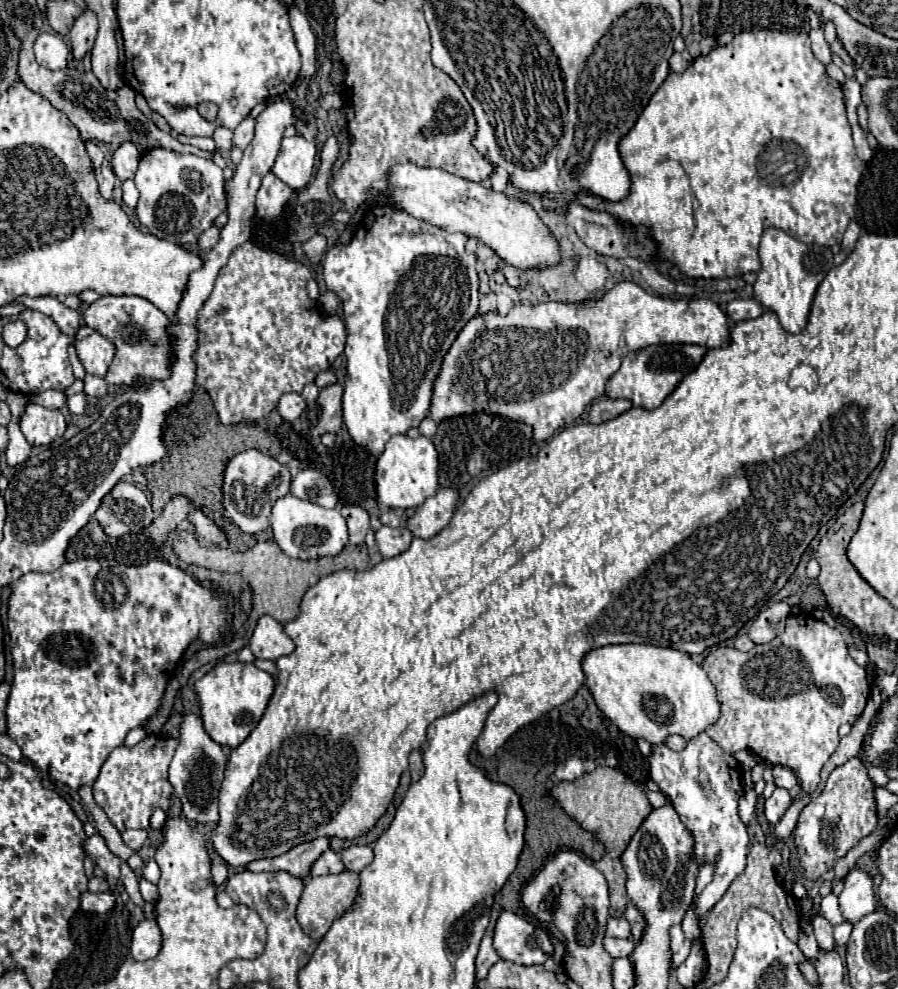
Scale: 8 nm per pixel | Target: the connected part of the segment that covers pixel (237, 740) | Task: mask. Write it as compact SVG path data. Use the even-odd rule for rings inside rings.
M217 663L209 673L195 681L195 695L199 699L199 715L207 735L223 747L239 747L255 729L267 709L275 681L269 673L251 663Z

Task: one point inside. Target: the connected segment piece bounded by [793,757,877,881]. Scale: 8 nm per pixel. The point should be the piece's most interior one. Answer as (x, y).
(845, 812)

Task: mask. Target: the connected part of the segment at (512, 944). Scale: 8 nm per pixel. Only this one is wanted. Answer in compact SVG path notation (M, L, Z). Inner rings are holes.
M511 911L499 915L493 931L493 947L501 959L519 965L541 965L553 955L549 935Z

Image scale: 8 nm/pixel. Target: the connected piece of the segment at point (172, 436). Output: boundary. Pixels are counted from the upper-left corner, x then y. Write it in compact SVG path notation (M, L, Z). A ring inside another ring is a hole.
M193 391L191 401L187 405L181 405L175 411L169 411L167 421L163 425L163 441L167 445L167 455L155 465L147 467L145 471L153 509L159 513L171 497L185 495L197 509L201 509L225 531L229 539L229 547L233 551L251 549L257 543L257 535L241 533L235 525L223 521L223 505L221 505L223 465L235 453L241 453L243 449L251 449L251 447L259 449L265 455L275 457L281 453L279 439L267 433L257 423L239 423L239 425L227 425L227 427L221 425L211 397L205 391Z

